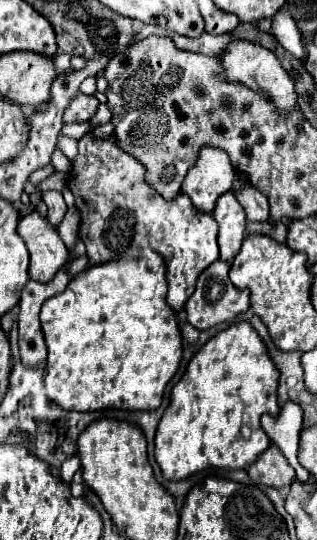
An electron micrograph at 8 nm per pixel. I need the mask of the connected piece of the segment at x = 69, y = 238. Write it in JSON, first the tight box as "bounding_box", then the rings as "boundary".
{"bounding_box":[59,207,81,261],"boundary":[[[73,207],[73,209],[69,209],[69,211],[65,213],[63,221],[59,223],[59,235],[61,235],[63,243],[65,243],[65,247],[69,249],[69,259],[71,259],[71,261],[75,259],[73,247],[75,247],[75,243],[77,243],[77,239],[79,239],[79,225],[81,225],[79,221],[81,221],[81,219],[79,219],[79,215],[77,215],[77,209]]]}

